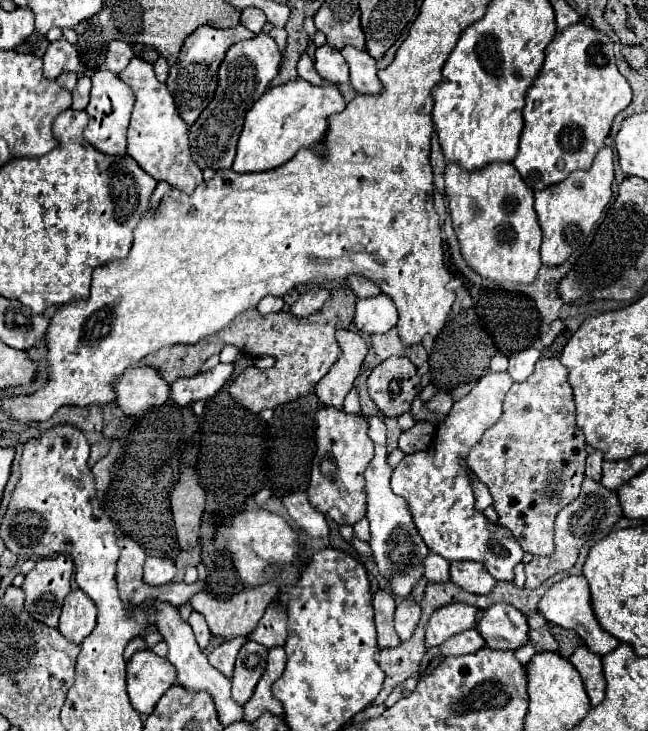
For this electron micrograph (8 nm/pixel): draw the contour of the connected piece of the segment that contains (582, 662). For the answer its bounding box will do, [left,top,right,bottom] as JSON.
[569,646,605,706]

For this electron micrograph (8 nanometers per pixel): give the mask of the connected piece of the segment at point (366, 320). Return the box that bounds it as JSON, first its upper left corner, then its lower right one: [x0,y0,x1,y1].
[353,294,397,334]

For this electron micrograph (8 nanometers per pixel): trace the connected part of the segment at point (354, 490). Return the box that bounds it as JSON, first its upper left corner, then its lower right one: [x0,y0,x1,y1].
[309,406,373,526]

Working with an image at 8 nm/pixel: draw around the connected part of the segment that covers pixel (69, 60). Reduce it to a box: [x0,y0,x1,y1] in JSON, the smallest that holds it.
[43,36,89,80]

